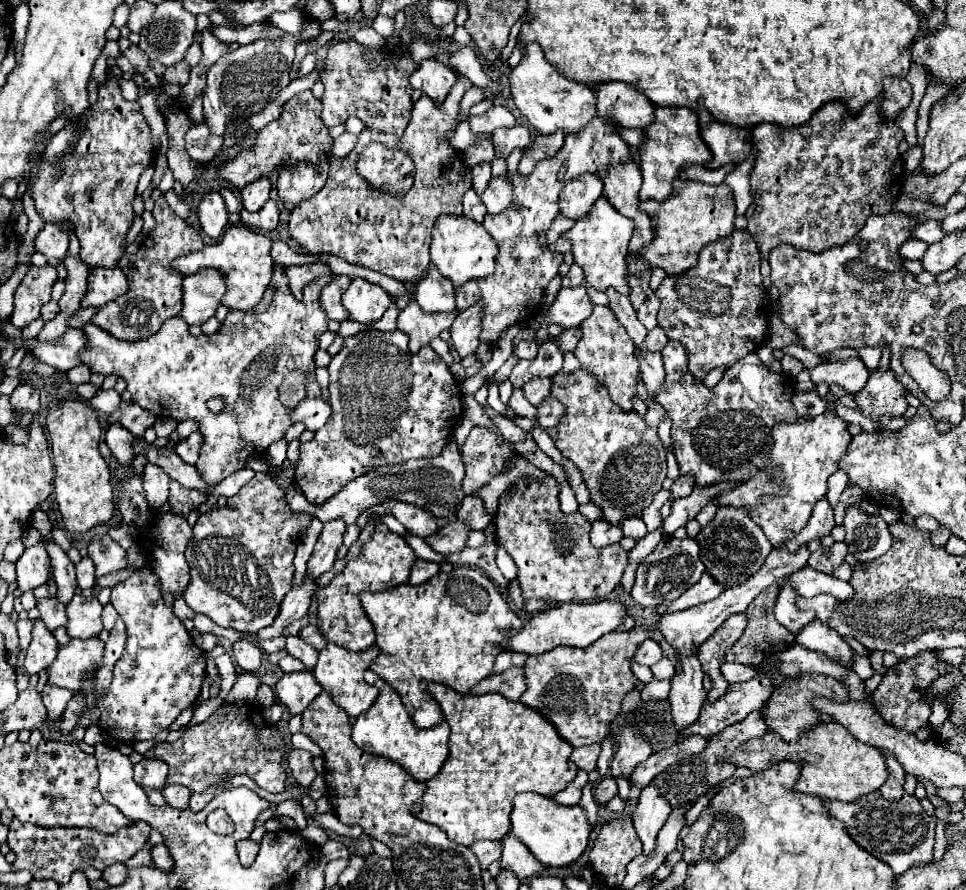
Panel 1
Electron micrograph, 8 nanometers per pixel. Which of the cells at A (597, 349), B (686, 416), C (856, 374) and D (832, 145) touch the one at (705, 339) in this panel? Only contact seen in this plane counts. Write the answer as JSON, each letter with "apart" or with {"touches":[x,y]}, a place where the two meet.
{"A":{"touches":[664,332]},"B":{"touches":[687,359]},"C":"apart","D":{"touches":[758,249]}}

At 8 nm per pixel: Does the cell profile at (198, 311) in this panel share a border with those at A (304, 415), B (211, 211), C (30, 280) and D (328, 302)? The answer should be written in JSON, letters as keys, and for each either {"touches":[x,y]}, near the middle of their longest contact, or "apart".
{"A":{"touches":[183,319]},"B":"apart","C":"apart","D":"apart"}

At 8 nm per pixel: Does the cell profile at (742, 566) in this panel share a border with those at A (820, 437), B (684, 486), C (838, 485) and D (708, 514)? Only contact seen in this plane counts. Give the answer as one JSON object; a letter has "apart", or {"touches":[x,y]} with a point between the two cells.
{"A":{"touches":[762,530]},"B":"apart","C":"apart","D":{"touches":[714,517]}}

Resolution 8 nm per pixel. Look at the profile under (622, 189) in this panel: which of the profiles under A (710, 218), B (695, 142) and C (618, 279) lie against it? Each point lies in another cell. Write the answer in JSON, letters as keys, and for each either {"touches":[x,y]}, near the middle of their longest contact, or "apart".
{"A":{"touches":[651,222]},"B":{"touches":[641,182]},"C":{"touches":[618,210]}}

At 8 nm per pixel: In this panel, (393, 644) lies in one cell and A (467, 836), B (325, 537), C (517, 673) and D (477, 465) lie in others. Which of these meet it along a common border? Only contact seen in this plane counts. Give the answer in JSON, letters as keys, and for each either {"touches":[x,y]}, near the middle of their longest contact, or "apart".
{"A":{"touches":[436,700]},"B":"apart","C":{"touches":[480,681]},"D":"apart"}

